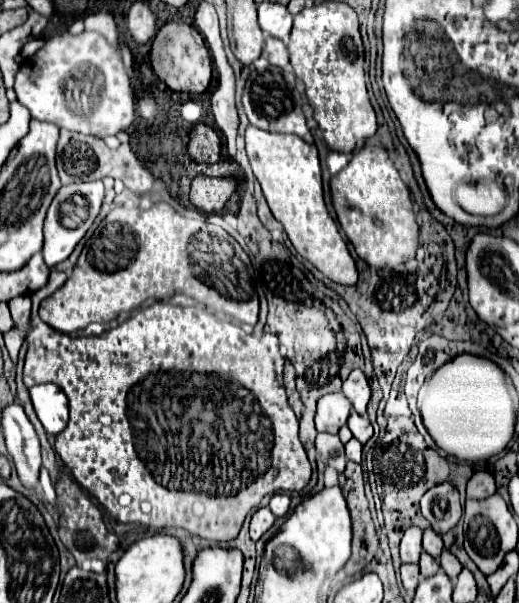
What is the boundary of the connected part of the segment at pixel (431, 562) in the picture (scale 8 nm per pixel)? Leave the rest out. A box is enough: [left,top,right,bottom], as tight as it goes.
[419,553,439,577]

